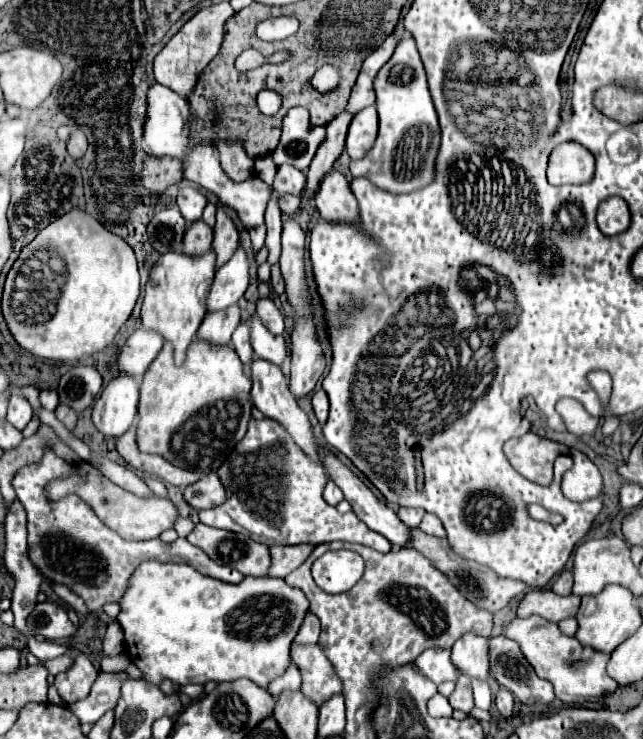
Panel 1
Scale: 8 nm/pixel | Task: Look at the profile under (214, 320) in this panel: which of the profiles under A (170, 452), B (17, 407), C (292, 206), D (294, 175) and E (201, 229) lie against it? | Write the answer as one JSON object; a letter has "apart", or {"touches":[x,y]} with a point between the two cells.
{"A":{"touches":[212,342]},"B":"apart","C":"apart","D":"apart","E":"apart"}

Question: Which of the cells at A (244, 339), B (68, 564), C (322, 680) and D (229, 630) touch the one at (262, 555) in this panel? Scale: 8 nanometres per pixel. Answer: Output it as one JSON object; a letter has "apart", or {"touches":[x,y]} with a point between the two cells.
{"A":"apart","B":{"touches":[213,559]},"C":"apart","D":{"touches":[255,576]}}

